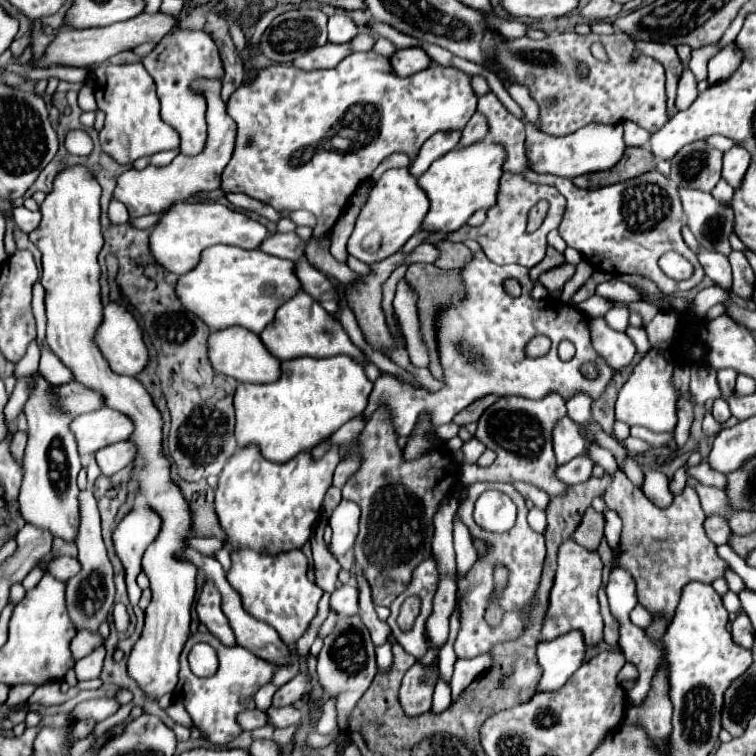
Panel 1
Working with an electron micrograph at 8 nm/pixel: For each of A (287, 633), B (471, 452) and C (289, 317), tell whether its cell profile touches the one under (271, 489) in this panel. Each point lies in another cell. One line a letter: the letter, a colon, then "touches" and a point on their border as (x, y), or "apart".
A: touches (266, 553)
B: apart
C: apart

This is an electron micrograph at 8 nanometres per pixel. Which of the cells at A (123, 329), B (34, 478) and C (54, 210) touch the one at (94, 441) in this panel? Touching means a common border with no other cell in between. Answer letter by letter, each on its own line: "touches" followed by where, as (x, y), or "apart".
A: apart
B: touches (74, 437)
C: touches (124, 414)

